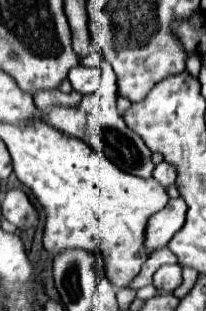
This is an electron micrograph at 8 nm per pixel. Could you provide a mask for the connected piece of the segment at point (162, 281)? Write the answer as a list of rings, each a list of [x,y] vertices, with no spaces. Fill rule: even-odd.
[[[177,265],[161,267],[153,277],[153,285],[163,293],[173,293],[181,285],[181,269]]]

